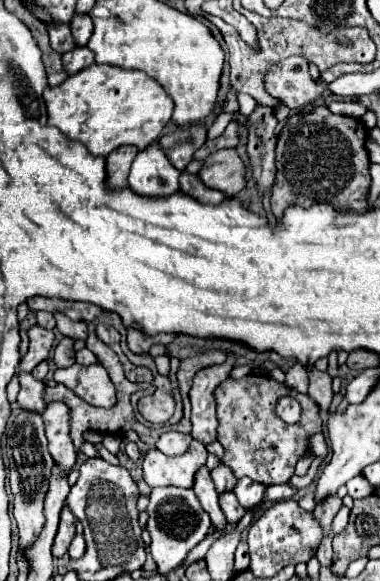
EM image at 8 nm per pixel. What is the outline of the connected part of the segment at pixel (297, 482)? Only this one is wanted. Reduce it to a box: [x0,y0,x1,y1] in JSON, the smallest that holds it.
[288,457,322,489]

